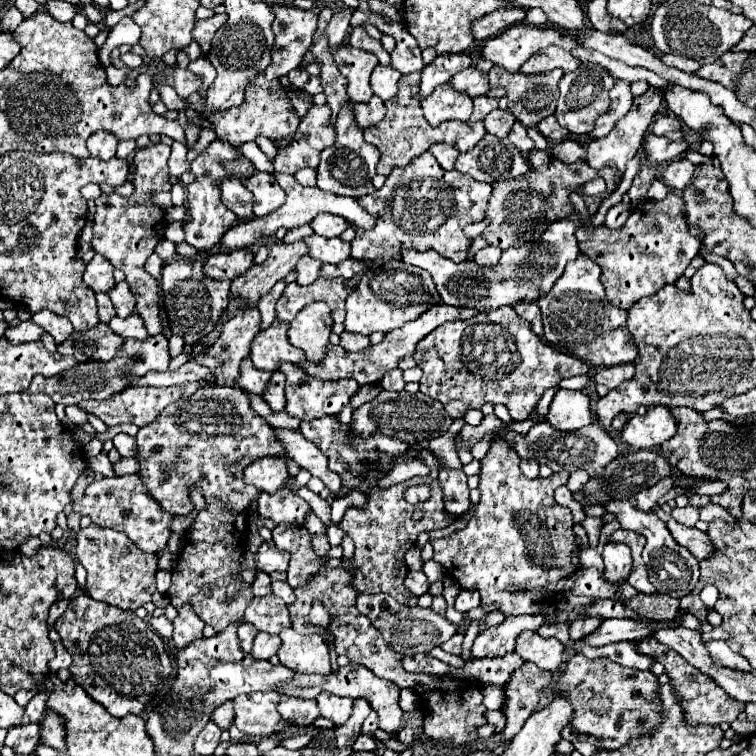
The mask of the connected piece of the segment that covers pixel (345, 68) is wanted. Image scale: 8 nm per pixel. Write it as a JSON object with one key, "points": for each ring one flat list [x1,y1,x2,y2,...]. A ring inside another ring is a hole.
{"points":[[352,46,336,48,332,54,338,64,338,70,348,80,350,100,352,102,368,102,374,94,368,80,370,80,372,70,378,64,378,58,370,52,364,52,364,50,352,48]]}

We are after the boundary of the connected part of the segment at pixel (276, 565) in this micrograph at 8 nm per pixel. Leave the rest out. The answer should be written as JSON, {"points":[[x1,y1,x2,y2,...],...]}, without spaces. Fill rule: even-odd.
{"points":[[264,542,256,552,256,566,258,566,258,570,262,570,266,574,272,574,276,570,286,572,288,562,290,562,288,552,276,548,276,544,272,544,272,542]]}

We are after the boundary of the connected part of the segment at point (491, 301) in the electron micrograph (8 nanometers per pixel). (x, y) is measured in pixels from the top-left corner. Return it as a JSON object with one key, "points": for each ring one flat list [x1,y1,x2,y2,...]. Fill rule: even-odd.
{"points":[[596,178,596,180,576,188,570,196,574,212,570,216,566,216,564,220,558,220,556,224,548,226,548,230,542,236,542,252,540,252,540,242,530,242,520,248,508,248,502,252,498,266,488,268,488,270,480,270,476,266,476,262,456,264,448,258,442,258,438,252,432,252,432,250,416,252,416,250,404,248,402,262,428,270,432,274,432,278,436,280,436,288,438,288,444,304,478,308,480,312,488,312,488,310,494,310,504,304,512,306,518,300,538,300,540,292,548,292,552,288,552,284,562,276,564,266,570,260,574,260,580,252,574,232,580,224,586,224,592,218,592,214,588,212,588,206,586,206,586,198,588,196,602,196,606,190,608,190,608,186,606,186,604,178]]}

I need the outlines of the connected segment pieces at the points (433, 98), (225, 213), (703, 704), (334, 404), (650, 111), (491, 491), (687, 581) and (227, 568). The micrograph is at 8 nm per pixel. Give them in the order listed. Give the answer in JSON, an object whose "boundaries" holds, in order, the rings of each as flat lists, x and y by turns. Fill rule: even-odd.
{"boundaries":[[[442,84,428,98,422,100,422,110,424,118,432,128,446,120,468,122,472,114,472,100,464,96,464,92,458,92,452,86]],[[214,140,200,156,196,156,196,160,192,162,190,170,196,174,196,180,192,184,186,186,186,204,188,204,188,222,184,224,184,232,186,232,186,242,198,250,210,250,214,248,222,234,236,222,236,214,232,210,228,210,224,206,224,202,220,200,220,182,226,178,234,178,238,180,234,174,230,174,224,168,226,160,238,160,242,156,238,146,232,146,230,142,224,140]],[[646,636,644,640,640,640,640,652,648,654,648,656,652,656,664,664,664,670,670,676,670,684,674,686,676,694,684,702,686,720,690,724,722,724,722,722,732,724,736,720,736,716,744,710,744,704,738,700,732,700,732,696,728,696,718,684,714,684,714,680,710,676,700,674,700,670,692,668,690,664,684,664,684,659,678,652,672,648,664,648,664,644,654,640,652,636]],[[284,362,280,366,280,370,286,374,286,408,285,411,290,416,296,416,300,420,312,420,312,418,320,418,320,416,334,416,338,414,348,402,350,396,358,390,358,382,356,380,336,380,336,382,324,382,318,378,312,378,304,372,304,368,300,368,298,364,292,362]],[[648,88,644,94,636,96,632,108,628,110,628,114,622,120,616,122,616,126,612,128,612,132,608,136,596,138,596,140,590,140,588,142,588,148,586,148,588,150,588,164,592,168,596,168,596,170,602,170,608,162,614,162,616,168,618,168,618,172,620,172,620,176,622,176,624,170,626,170,628,160,632,160,640,152,642,140,644,140,644,132,654,122,652,118,660,110,660,106,662,106,662,100,660,100,660,96,656,96,656,90,654,88]],[[494,440,488,454,480,460,480,502,476,506,476,512,468,526,464,530,458,530,446,538,434,540,434,560,440,562,446,570,452,570,450,576,462,586,478,590,482,596,482,606,496,604,498,610,508,614,536,614,540,608,544,608,546,602,556,602,558,594,546,592,544,588,550,582,560,582,564,578,570,578,580,568,580,544,574,536,574,520,572,510,568,506,560,506,554,500,554,490,558,486,564,486,570,472,562,470,548,478,534,478,528,480,520,472,518,464,520,458,514,450,510,450,504,440],[508,584,516,584,524,590,520,592,508,592]],[[612,500,606,504,606,510,616,516,616,520,622,524,624,530,636,530,646,538,646,546,642,550,642,558,650,572,650,582,656,586,658,592,670,594,672,598,682,598,690,594,700,578,698,560,688,552,688,548,680,548,676,540,672,540,672,534,668,532,666,524,654,514,654,512,640,512,630,504,630,500]],[[238,386,202,388,194,392,190,400,184,398,180,402,170,404,152,424,140,428,140,432,136,434,136,444,138,444,138,462,142,466,138,474,142,476,150,496,156,498,166,512,174,516,188,514,194,508,188,498,188,488,196,484,204,490,208,506,196,516,194,524,190,526,190,532,186,534,184,548,180,552,180,558,176,560,176,568,172,570,172,586,168,590,168,598,176,610,180,610,184,604,190,604,204,624,210,624,216,632,222,632,228,624,242,620,244,608,254,598,250,584,246,584,241,576,240,558,246,552,246,536,248,536,246,508,252,500,258,498,258,490,244,484,242,470,254,458,284,454,284,448,280,448,280,440,272,436,272,426,252,410,248,394]]]}

